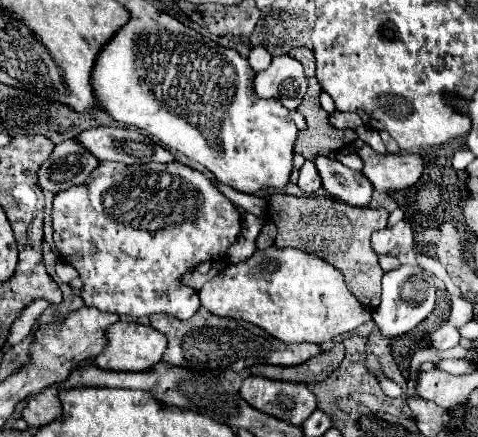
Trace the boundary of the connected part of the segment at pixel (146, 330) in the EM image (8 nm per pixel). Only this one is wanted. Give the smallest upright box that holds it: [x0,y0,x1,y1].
[94,321,166,371]

